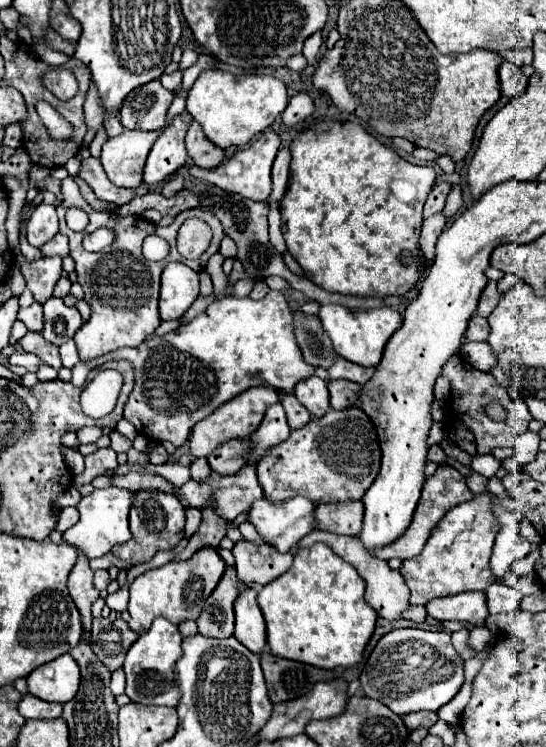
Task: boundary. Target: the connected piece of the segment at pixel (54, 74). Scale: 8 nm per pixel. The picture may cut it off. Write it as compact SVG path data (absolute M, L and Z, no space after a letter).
M51 69L41 77L43 85L63 101L69 101L77 93L77 79L67 69Z

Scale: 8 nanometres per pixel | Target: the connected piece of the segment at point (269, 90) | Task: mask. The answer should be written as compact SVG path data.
M209 69L203 71L197 81L193 83L189 97L187 97L187 111L193 115L193 119L203 127L207 139L215 145L219 145L221 149L227 149L231 145L235 147L243 147L247 145L255 135L259 135L261 131L265 131L279 113L283 113L283 109L287 107L287 89L283 85L283 81L279 81L273 75L231 75L227 71L219 71L219 69Z

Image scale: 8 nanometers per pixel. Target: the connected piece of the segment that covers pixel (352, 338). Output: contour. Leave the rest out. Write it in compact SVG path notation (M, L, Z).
M323 305L319 309L319 317L323 323L325 333L331 337L335 351L357 365L363 367L377 367L383 355L383 349L389 341L389 337L395 333L397 327L403 325L403 319L399 311L391 307L379 307L379 309L367 309L367 311L351 311L343 305Z

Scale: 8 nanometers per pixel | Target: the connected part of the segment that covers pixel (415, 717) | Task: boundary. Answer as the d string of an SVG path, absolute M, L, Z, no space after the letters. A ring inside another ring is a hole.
M417 711L417 713L405 715L403 721L405 721L405 727L411 729L411 731L413 729L421 729L421 727L429 729L437 721L437 713L435 711Z

